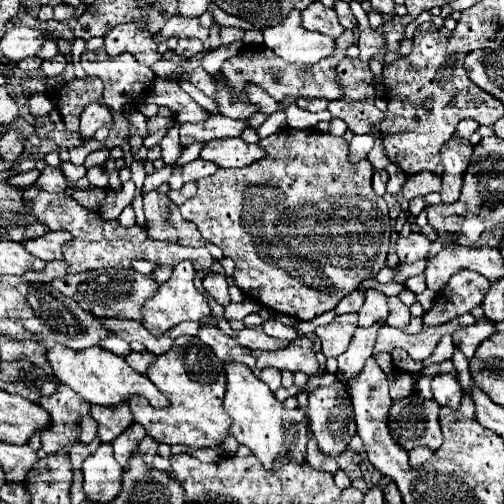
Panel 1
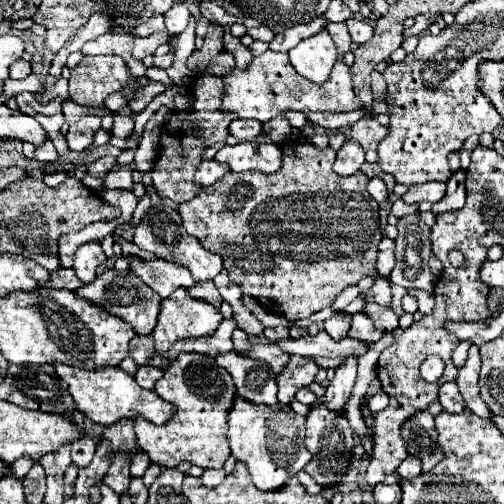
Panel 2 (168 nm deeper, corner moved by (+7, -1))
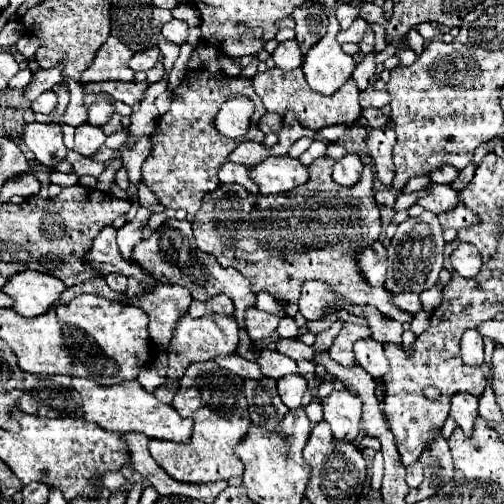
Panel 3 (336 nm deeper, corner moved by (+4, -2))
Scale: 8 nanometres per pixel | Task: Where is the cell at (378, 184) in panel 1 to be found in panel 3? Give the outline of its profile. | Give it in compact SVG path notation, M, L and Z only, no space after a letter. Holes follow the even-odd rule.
M390 187L388 189L382 189L382 191L376 191L376 195L374 195L374 199L376 199L378 205L388 205L388 207L394 205L396 197L398 197L398 191L394 191Z

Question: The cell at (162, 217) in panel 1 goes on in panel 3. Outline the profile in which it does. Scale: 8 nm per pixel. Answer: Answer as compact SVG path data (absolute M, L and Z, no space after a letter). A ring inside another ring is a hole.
M160 225L158 229L154 229L150 239L142 239L134 247L134 261L140 263L142 267L146 267L148 271L152 271L154 275L162 277L164 283L176 283L176 285L188 287L190 295L194 299L208 301L210 297L214 297L218 293L228 295L234 301L234 307L236 307L234 319L238 321L238 327L245 328L244 311L254 305L254 293L250 291L248 279L244 279L232 267L224 269L212 255L200 251L194 243L194 235L188 227L186 227L186 231L182 231L182 229L174 229L174 227L168 227L168 225Z

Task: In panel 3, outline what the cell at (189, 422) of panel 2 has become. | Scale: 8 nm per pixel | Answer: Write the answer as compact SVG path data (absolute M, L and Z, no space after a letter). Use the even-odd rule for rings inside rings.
M214 361L192 363L180 387L172 399L172 405L180 409L182 417L194 419L194 433L188 443L172 443L162 439L150 439L148 449L154 461L176 481L186 483L210 483L242 475L244 465L234 455L234 445L242 441L250 427L248 403L244 399L242 379L218 367Z

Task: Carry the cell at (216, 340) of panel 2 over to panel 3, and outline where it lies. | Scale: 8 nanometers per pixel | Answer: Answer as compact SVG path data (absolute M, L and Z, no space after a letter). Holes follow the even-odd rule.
M230 353L230 355L224 355L224 357L214 357L214 361L220 367L232 371L234 375L238 375L242 379L262 379L264 377L262 371L260 371L260 367L258 367L258 363L248 361L248 359L240 357L238 353Z

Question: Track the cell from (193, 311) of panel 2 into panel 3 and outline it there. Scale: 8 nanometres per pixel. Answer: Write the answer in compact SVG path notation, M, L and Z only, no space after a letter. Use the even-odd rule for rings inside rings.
M184 313L174 327L174 335L168 345L168 367L172 373L168 373L170 381L180 381L184 375L184 369L196 361L210 361L216 355L230 355L236 351L238 343L238 323L234 317L226 315L204 315L200 319L192 319L188 313Z

